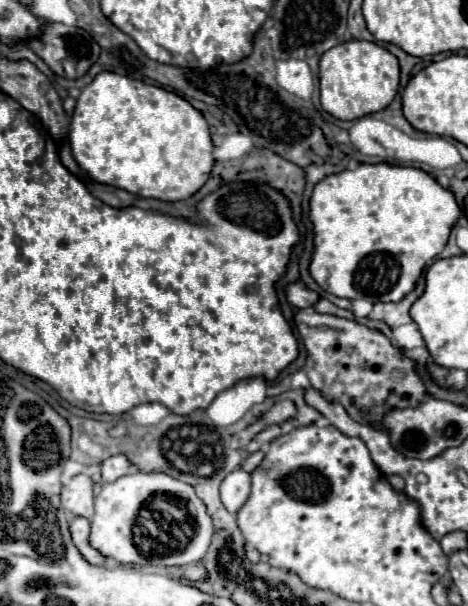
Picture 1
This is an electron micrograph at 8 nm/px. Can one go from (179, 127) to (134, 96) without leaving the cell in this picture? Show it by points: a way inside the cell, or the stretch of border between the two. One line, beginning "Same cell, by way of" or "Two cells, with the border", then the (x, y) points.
Same cell, by way of (179, 123), (146, 122)

